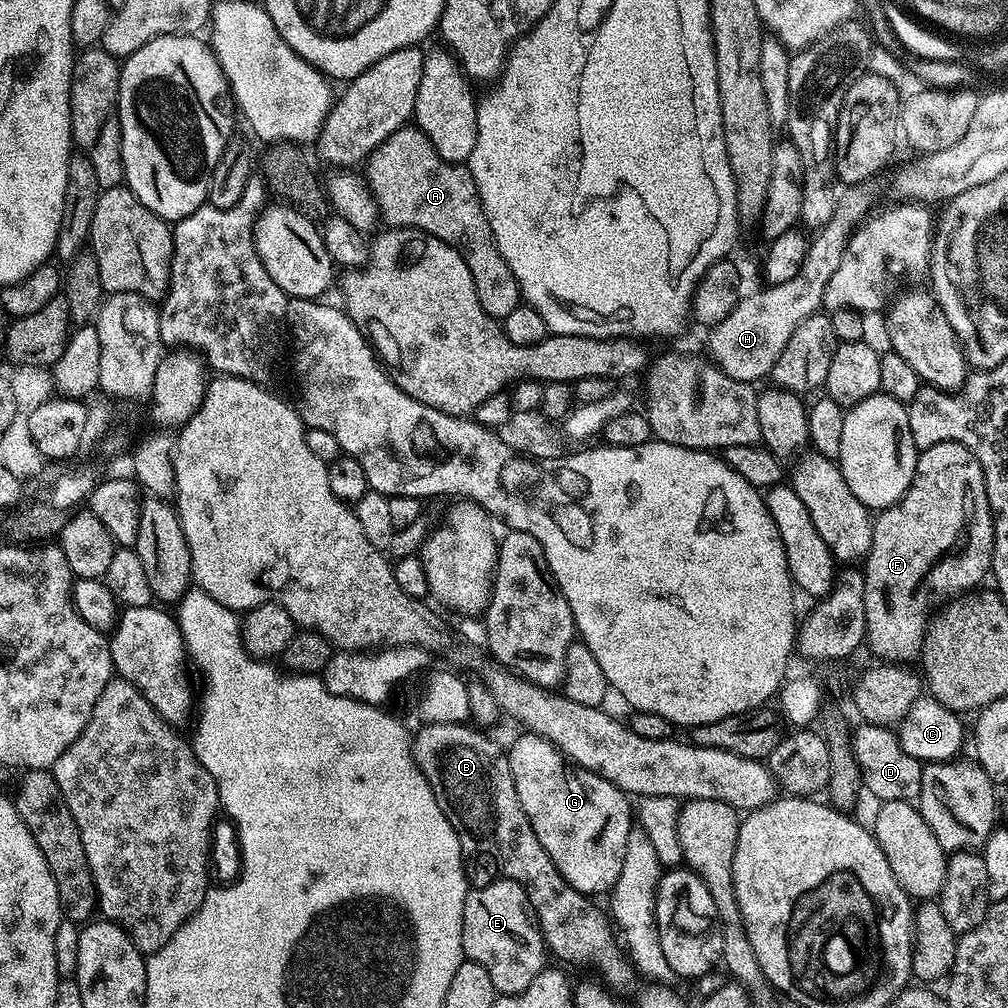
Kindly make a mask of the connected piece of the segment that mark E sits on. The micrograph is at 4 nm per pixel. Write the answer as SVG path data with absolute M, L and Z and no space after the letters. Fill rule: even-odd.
M492 878L481 888L469 891L462 910L462 946L467 959L478 962L478 966L490 974L497 993L516 996L538 974L543 972L550 960L544 936L529 909L524 887L513 880Z

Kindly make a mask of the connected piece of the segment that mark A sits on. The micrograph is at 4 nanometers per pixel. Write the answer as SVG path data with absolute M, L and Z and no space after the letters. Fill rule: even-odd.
M415 126L399 128L386 142L382 142L366 161L366 179L372 191L376 207L380 209L380 217L385 225L393 228L417 228L426 234L434 234L442 242L454 246L458 254L462 254L462 262L470 266L470 274L474 278L474 290L478 290L478 302L482 302L482 310L488 316L503 322L506 314L522 303L520 280L514 276L514 270L506 266L506 258L498 250L480 201L480 192L467 167L463 163L444 161L438 151L428 140L426 134Z

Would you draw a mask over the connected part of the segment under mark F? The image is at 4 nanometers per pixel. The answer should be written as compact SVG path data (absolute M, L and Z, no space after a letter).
M947 440L946 442L938 442L932 444L928 448L923 449L917 455L916 469L914 470L914 478L912 479L912 487L909 488L907 494L897 504L891 504L889 508L883 509L875 517L872 526L872 545L868 551L866 559L862 564L864 573L864 585L866 586L866 626L868 634L866 642L868 646L872 646L879 659L884 662L912 662L912 660L921 655L924 646L924 637L930 628L930 619L928 615L932 612L932 599L945 588L950 595L956 596L959 592L968 592L975 584L980 584L984 580L984 575L989 575L992 566L992 547L994 546L994 530L996 525L992 514L992 508L988 504L988 495L986 494L986 482L984 481L984 471L978 462L978 458L974 458L974 454L970 450L966 450L966 446L955 444Z

